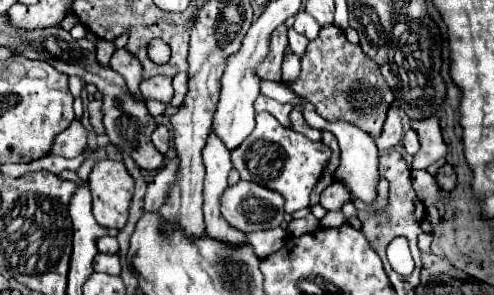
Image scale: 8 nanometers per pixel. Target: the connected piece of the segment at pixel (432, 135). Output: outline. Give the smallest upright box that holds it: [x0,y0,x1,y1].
[411,115,447,169]

